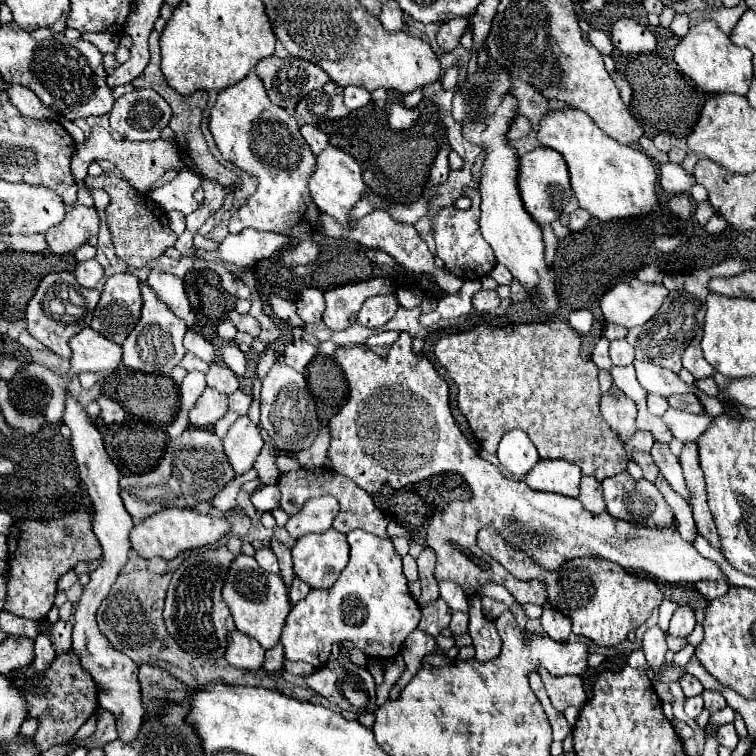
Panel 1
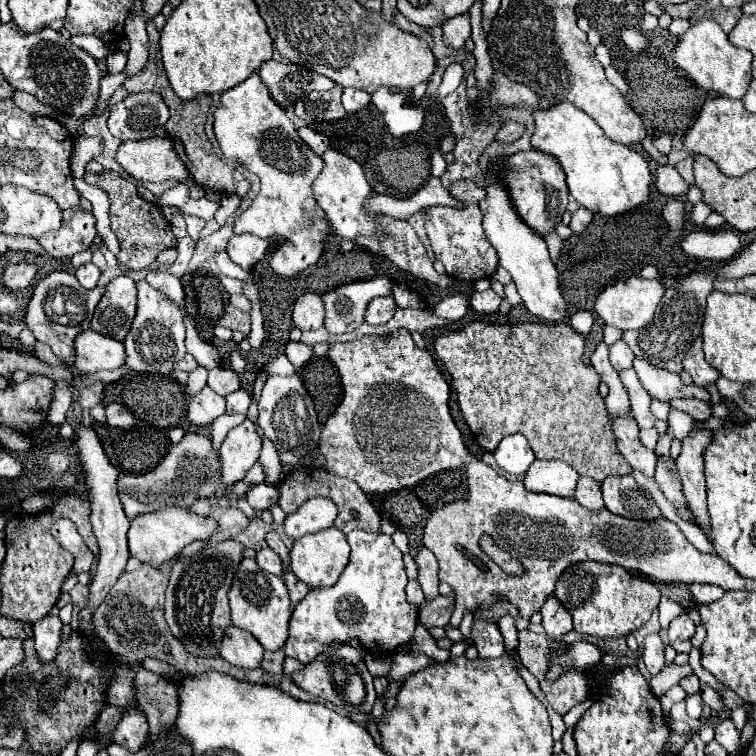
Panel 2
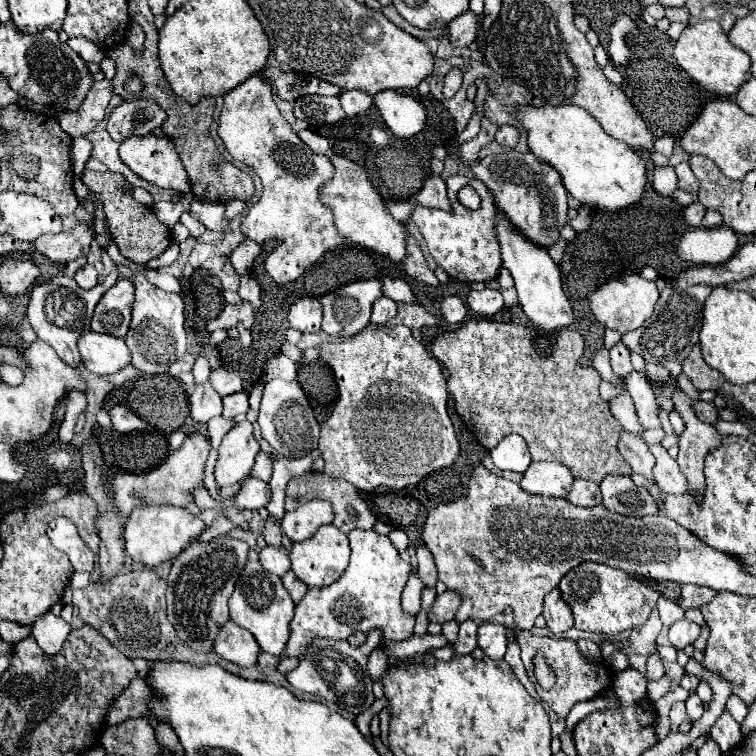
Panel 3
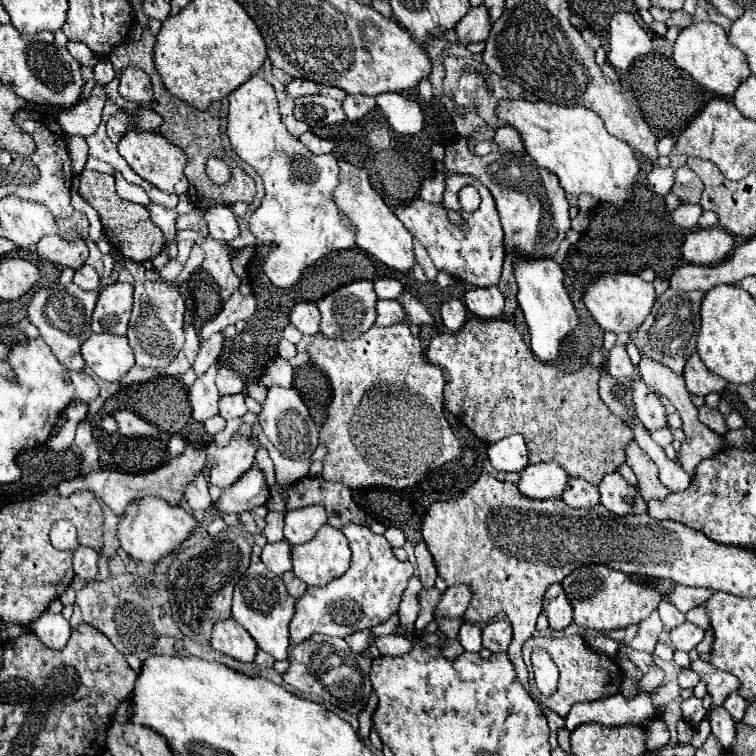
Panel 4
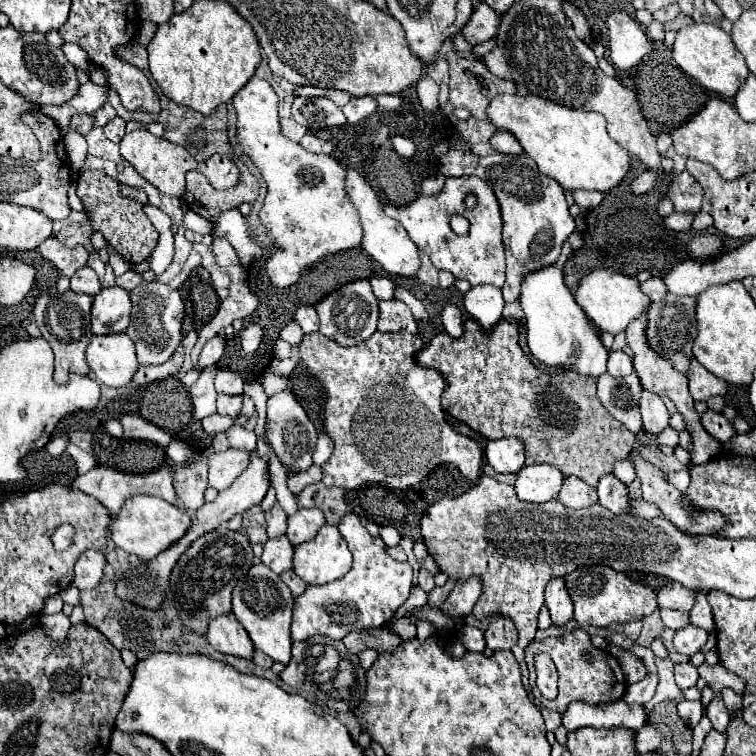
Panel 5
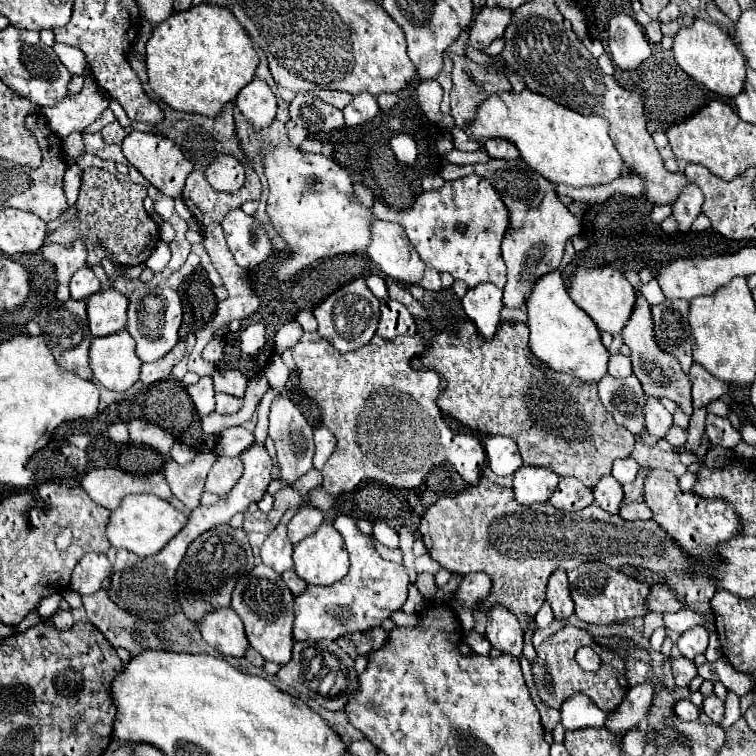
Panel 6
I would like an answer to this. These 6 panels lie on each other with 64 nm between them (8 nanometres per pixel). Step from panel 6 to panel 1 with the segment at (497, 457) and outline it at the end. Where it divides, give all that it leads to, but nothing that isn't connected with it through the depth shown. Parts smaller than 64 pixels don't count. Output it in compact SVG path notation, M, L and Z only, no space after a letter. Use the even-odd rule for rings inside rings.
M510 430L498 444L498 460L510 474L524 476L540 460L540 456L526 432Z

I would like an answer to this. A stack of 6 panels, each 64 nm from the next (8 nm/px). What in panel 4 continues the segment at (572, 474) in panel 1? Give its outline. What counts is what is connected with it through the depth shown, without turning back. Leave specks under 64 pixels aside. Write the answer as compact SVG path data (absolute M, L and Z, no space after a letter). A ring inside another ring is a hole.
M540 462L540 464L528 464L520 472L518 490L522 496L532 500L550 500L560 498L566 488L568 474L554 462Z

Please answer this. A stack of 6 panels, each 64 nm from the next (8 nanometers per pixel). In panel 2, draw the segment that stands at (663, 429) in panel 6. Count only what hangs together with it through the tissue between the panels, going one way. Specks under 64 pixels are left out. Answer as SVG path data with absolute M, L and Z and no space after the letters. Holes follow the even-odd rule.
M626 370L626 372L620 372L620 380L628 388L632 414L634 414L634 420L638 422L638 426L640 428L654 428L654 426L658 426L658 418L650 412L652 396L648 394L648 390L638 380L638 374L634 370Z

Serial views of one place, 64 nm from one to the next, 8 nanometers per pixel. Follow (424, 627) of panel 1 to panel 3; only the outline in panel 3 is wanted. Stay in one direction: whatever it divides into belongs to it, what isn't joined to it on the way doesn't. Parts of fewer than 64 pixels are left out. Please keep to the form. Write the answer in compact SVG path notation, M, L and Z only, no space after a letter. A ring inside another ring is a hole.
M446 590L444 594L436 596L436 602L430 608L430 612L428 612L430 622L444 624L448 620L454 620L460 604L462 604L462 596L458 592L454 592L454 590Z

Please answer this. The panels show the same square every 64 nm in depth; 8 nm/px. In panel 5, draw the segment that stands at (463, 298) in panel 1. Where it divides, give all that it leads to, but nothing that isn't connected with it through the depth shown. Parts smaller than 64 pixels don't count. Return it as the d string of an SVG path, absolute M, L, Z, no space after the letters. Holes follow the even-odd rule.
M446 306L444 308L442 322L444 322L444 328L450 336L460 336L462 334L462 314L456 306Z

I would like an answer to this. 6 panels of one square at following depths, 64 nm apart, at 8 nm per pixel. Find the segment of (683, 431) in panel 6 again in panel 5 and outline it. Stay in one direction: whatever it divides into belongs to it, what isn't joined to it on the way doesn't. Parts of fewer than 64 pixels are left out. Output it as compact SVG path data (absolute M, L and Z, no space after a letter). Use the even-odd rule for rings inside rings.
M668 426L660 436L658 436L658 444L666 444L666 446L678 446L678 432L672 428L672 426Z

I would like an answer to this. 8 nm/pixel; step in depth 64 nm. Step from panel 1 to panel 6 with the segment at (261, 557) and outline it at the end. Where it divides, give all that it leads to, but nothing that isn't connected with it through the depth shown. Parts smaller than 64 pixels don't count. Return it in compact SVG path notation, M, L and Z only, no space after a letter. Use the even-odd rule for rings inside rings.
M286 526L284 528L274 528L272 534L264 540L260 548L262 562L270 568L274 568L278 574L286 572L292 568L292 544L286 538Z

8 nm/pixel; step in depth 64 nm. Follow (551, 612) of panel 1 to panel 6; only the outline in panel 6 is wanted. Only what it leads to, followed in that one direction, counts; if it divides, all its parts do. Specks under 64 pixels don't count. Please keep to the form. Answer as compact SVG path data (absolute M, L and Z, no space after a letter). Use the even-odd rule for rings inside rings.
M558 568L558 570L550 576L548 588L546 588L546 600L550 602L550 606L552 606L556 618L568 618L568 616L574 612L574 602L572 602L572 598L570 598L566 570Z

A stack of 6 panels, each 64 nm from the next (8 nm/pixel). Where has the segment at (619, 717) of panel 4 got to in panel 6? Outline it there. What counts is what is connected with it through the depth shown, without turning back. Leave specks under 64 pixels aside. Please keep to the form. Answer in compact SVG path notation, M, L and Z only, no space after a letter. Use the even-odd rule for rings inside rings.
M578 692L564 698L560 706L560 716L566 730L578 730L588 726L594 726L594 728L604 726L604 720L608 714L602 712L600 708L594 708L592 700L586 698L586 694Z

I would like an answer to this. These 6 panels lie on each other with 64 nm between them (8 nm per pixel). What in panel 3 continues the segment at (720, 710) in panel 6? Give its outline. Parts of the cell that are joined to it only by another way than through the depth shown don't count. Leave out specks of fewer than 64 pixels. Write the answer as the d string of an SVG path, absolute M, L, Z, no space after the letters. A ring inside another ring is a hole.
M724 710L722 716L716 720L716 724L710 728L710 736L716 740L716 744L724 754L730 754L742 742L740 724L730 716L728 710Z

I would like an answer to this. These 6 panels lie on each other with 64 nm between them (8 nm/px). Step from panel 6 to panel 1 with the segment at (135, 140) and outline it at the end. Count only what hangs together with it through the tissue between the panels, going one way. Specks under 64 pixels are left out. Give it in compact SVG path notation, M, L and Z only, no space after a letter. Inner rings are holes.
M162 138L154 142L124 140L124 154L116 154L114 166L142 194L146 194L150 186L168 170L184 168L176 146Z

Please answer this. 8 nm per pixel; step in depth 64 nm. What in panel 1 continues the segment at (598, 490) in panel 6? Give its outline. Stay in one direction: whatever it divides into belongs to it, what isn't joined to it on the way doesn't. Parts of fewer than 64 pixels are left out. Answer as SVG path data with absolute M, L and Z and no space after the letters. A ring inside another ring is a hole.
M628 472L616 474L612 478L604 478L602 480L602 488L604 488L604 500L606 500L606 510L622 520L628 520L632 524L642 524L642 526L650 526L650 528L662 528L662 526L674 526L674 514L672 508L666 504L666 500L662 498L662 494L658 492L658 488L654 488L652 482L648 480L640 480L636 482Z

